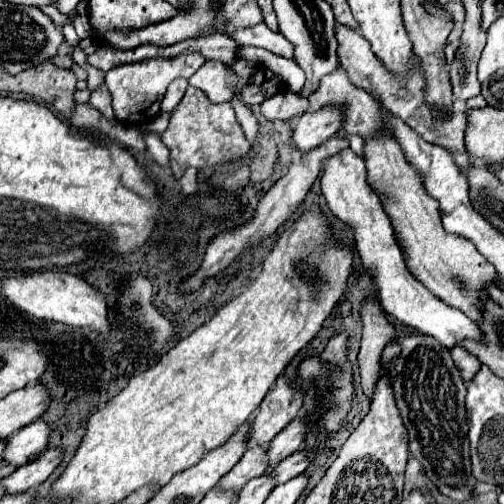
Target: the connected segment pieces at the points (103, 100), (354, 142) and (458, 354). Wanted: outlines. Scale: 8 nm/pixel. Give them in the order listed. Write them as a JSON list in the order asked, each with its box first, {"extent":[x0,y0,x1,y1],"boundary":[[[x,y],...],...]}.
[{"extent":[89,87,117,121],"boundary":[[[99,87],[97,91],[91,93],[91,99],[89,99],[89,105],[99,109],[103,117],[107,117],[107,121],[117,121],[115,115],[113,115],[113,109],[111,109],[111,101],[109,101],[109,91],[107,87]]]},{"extent":[335,132,364,156],"boundary":[[[337,132],[335,134],[336,137],[343,137],[347,138],[349,141],[349,147],[355,152],[356,154],[363,156],[364,155],[364,139],[359,135],[351,135],[346,134],[344,132]]]},{"extent":[451,347,481,383],"boundary":[[[453,347],[451,349],[451,357],[453,357],[453,361],[455,361],[455,367],[459,369],[459,373],[461,373],[461,379],[465,381],[465,383],[469,383],[471,379],[473,379],[473,375],[479,371],[479,367],[481,367],[481,363],[479,363],[479,359],[475,359],[475,355],[471,355],[469,351],[465,351],[463,347]]]}]

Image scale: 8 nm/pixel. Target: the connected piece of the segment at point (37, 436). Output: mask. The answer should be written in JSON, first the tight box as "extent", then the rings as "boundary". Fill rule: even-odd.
{"extent":[3,421,49,467],"boundary":[[[33,421],[31,425],[19,429],[5,441],[3,461],[11,463],[13,467],[25,465],[35,453],[41,453],[47,447],[49,439],[49,425],[43,421]]]}

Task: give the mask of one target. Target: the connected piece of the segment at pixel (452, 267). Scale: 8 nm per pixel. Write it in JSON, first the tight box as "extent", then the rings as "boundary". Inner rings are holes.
{"extent":[365,137,493,321],"boundary":[[[391,137],[365,139],[365,163],[367,163],[367,183],[379,195],[385,213],[391,219],[397,245],[403,251],[405,263],[413,277],[419,279],[433,295],[461,309],[473,321],[479,321],[479,293],[485,283],[493,283],[493,265],[475,249],[473,243],[461,239],[459,235],[445,233],[441,227],[441,217],[437,211],[437,201],[431,199],[421,183],[417,171],[405,161],[403,151]],[[459,279],[467,285],[465,291],[459,289]]]}

